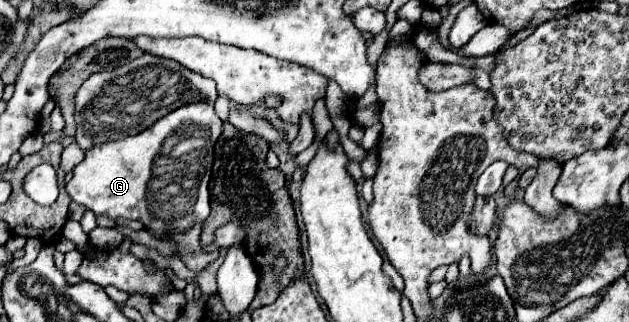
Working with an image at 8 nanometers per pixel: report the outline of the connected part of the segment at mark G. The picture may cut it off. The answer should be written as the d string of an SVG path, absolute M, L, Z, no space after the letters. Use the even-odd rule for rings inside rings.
M196 101L192 105L174 109L168 117L162 117L160 121L156 121L156 125L144 129L144 133L88 149L84 161L74 167L72 179L66 183L66 191L72 201L88 207L94 215L106 215L114 221L118 217L138 219L154 237L164 237L168 233L184 233L192 225L206 221L206 217L210 215L208 183L212 175L212 153L222 133L222 127L224 123L216 117L210 103ZM166 137L168 151L160 151Z

